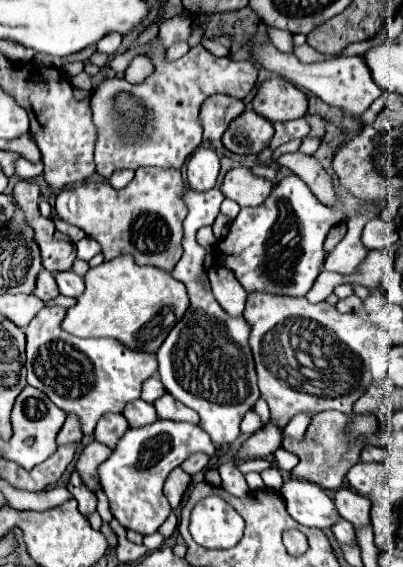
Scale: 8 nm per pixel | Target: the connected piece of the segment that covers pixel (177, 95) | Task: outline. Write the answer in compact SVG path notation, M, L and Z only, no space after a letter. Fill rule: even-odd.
M154 37L149 44L151 47L148 58L154 63L154 75L150 75L148 81L128 83L126 79L110 77L98 85L98 89L92 93L90 99L94 111L94 125L98 127L94 161L96 161L96 171L104 179L108 179L116 169L138 169L140 165L180 169L203 140L203 129L198 123L198 115L204 99L216 93L244 99L254 87L258 77L258 69L252 61L232 61L228 57L214 57L202 45L190 47L190 51L176 61L164 61L166 51L160 47L160 39ZM118 93L128 93L132 97L138 97L144 105L148 105L150 111L146 113L146 127L142 129L144 139L124 145L118 129L120 117L114 111L114 103L112 103ZM154 101L160 103L162 107L160 113L154 111Z

